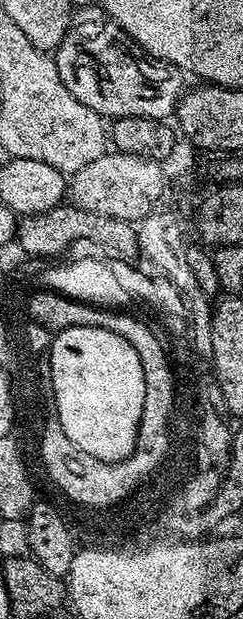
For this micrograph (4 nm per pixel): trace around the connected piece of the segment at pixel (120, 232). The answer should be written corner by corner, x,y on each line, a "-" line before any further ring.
60,203
54,209
45,211
44,213
32,213
24,216
17,225
17,245
20,245
25,252
31,257
51,257
47,259
55,259
58,253
63,253
67,249
67,245
71,245
74,241
84,241
87,245
92,245
92,250
98,251
100,254
106,255
108,258
117,261
130,262
131,256
136,256
136,226
127,219
113,219
113,215
101,215
94,213
88,209
79,209
70,203

